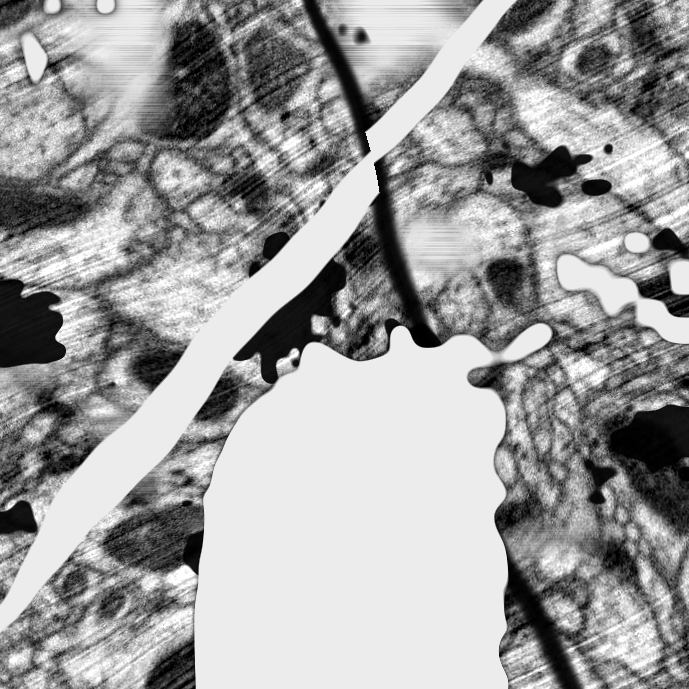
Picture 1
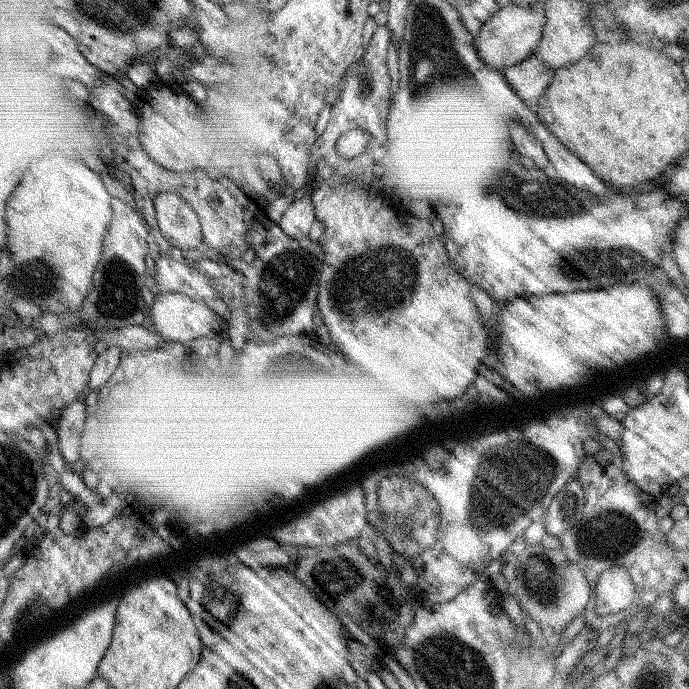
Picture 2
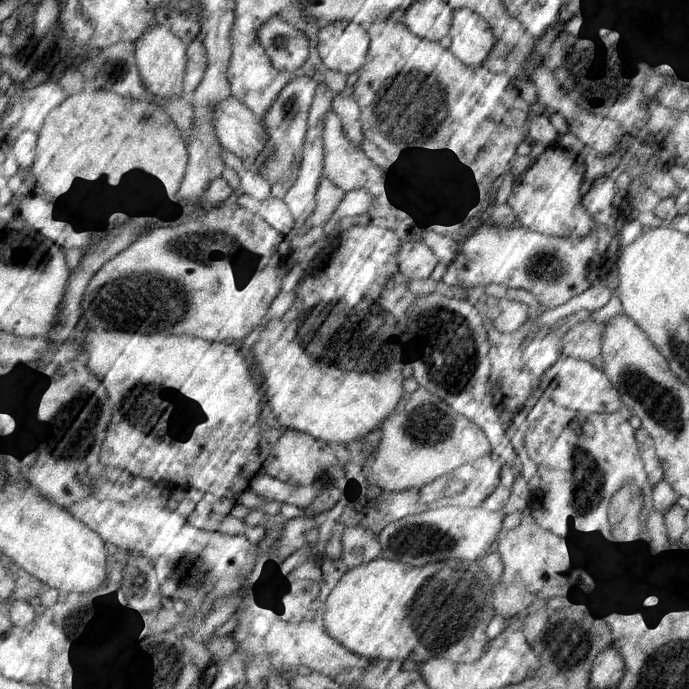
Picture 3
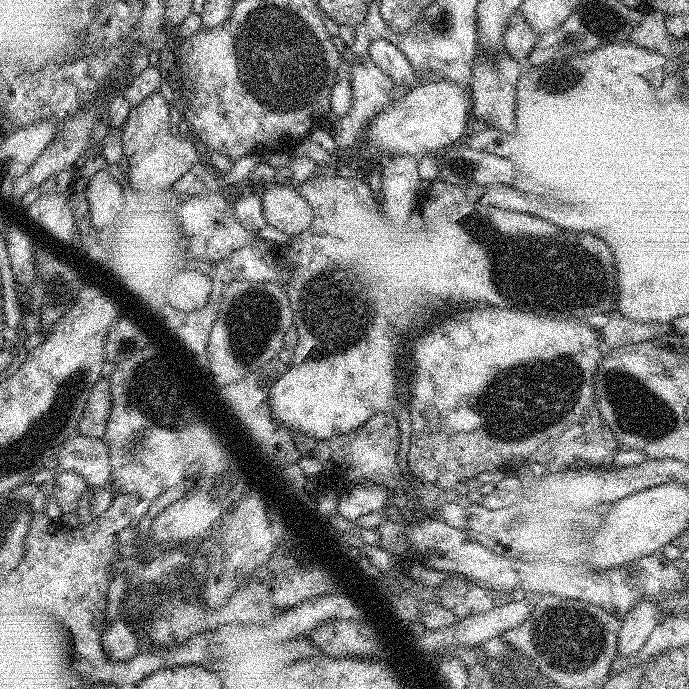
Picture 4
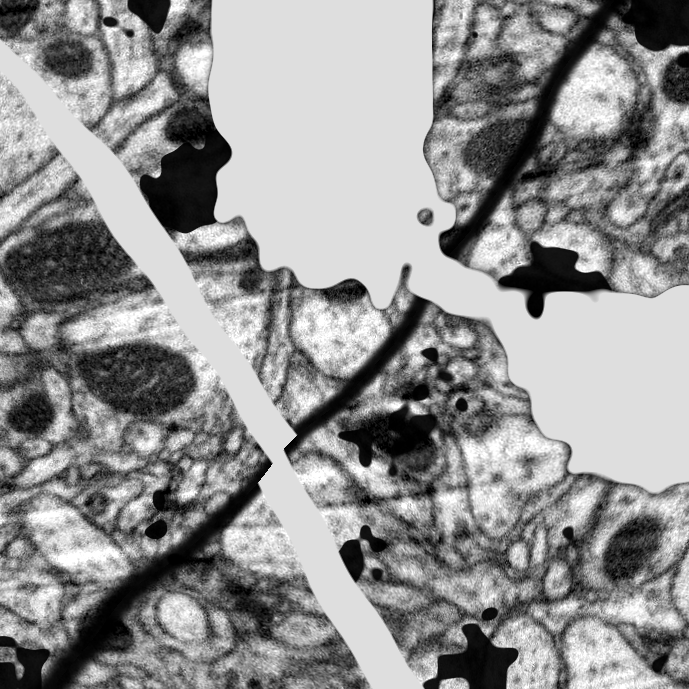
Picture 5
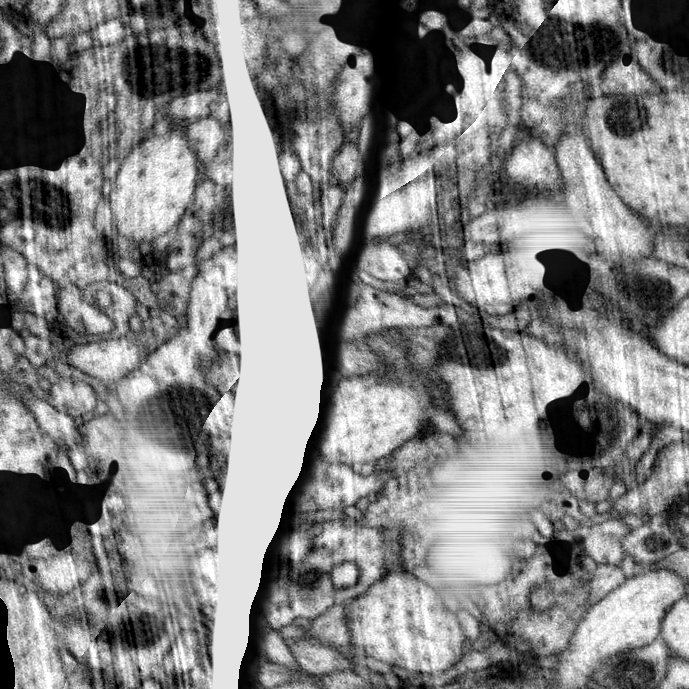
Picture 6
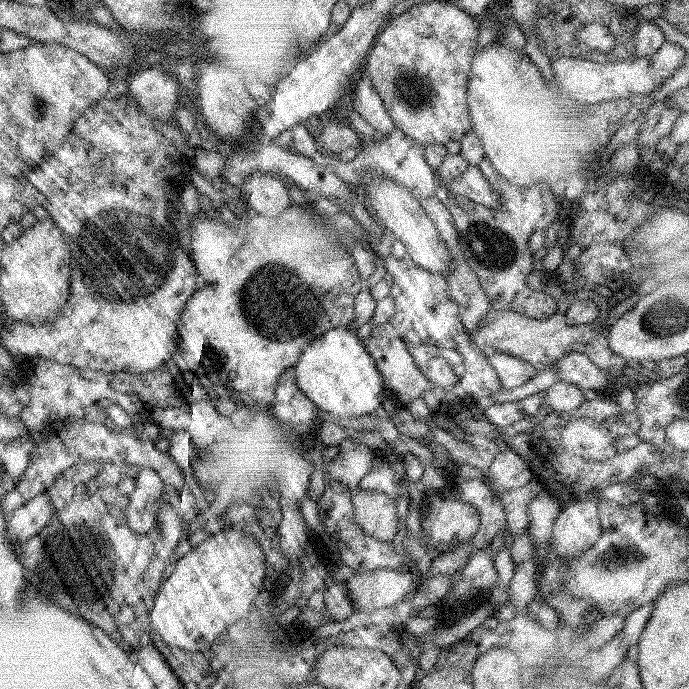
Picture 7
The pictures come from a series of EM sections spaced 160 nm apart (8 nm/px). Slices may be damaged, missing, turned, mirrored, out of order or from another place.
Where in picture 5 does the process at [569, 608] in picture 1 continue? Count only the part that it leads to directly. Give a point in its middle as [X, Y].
[556, 580]

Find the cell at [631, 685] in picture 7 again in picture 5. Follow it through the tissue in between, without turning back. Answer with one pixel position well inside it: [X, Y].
[688, 662]

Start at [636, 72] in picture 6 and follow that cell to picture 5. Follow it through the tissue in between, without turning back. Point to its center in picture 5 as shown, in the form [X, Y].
[82, 12]

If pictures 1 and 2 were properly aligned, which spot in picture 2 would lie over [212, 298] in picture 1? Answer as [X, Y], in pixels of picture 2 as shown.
[430, 298]

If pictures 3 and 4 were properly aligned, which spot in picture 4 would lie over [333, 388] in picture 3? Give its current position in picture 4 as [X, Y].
[351, 363]

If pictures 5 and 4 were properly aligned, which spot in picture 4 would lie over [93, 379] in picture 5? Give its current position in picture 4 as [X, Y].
[563, 397]

